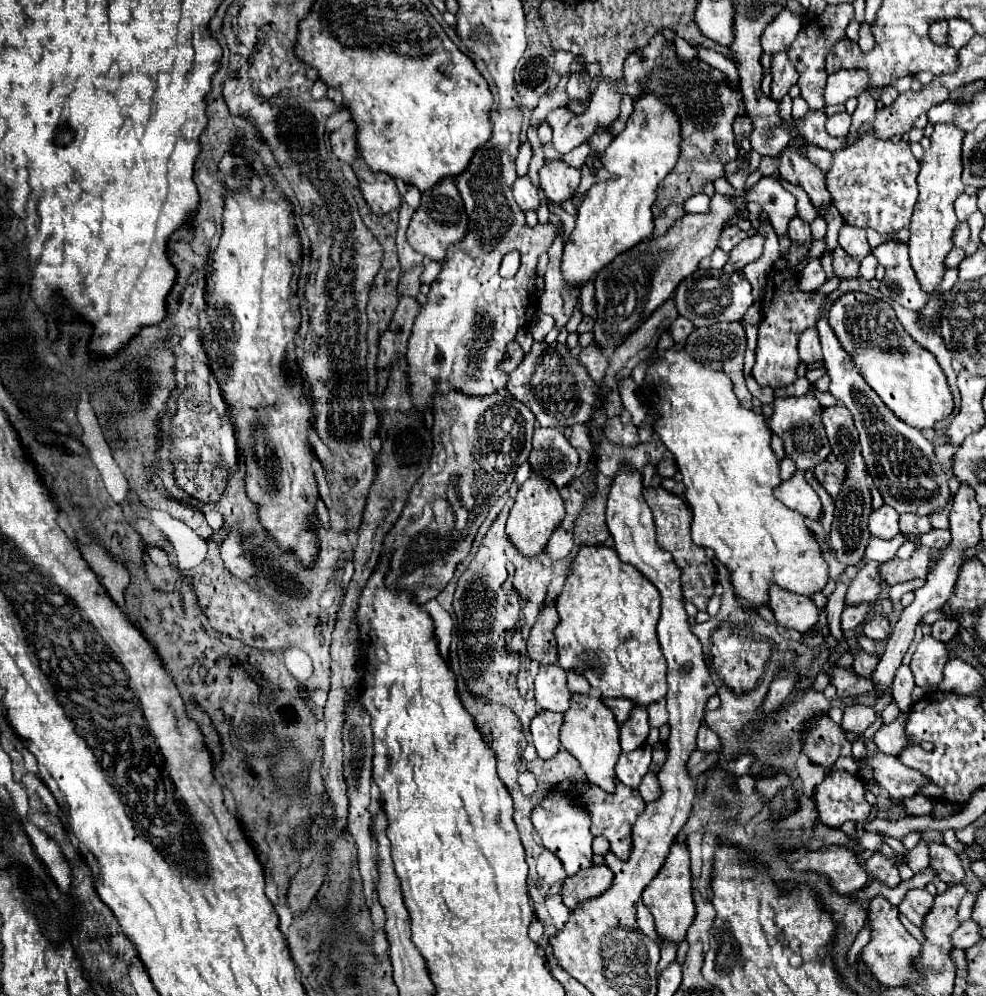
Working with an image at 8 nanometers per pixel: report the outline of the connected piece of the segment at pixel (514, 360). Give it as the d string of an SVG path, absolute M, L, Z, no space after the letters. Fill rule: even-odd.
M513 341L508 344L507 352L509 354L509 359L501 362L499 364L499 369L501 369L501 371L503 371L504 373L509 374L523 360L525 353L522 350L521 346L516 341ZM507 365L511 367L511 371L507 371Z

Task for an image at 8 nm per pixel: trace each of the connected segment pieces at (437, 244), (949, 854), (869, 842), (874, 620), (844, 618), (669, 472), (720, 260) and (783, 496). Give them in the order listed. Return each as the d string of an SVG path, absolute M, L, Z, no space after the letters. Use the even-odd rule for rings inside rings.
M453 179L441 181L433 191L429 191L429 193L423 195L423 203L421 203L419 211L415 211L415 215L411 219L411 225L409 225L409 231L407 231L409 245L417 253L427 255L429 259L443 263L447 247L463 241L465 235L467 235L469 217L465 215L463 207L465 207L463 199L461 199L461 195L459 195Z
M929 843L929 853L931 853L931 867L937 871L937 877L945 881L947 885L957 885L965 877L963 865L957 857L957 853L947 847L945 843Z
M865 831L865 835L861 837L859 841L859 847L861 849L869 849L869 851L875 851L883 845L883 833L877 833L877 831Z
M873 615L869 623L863 625L863 633L873 641L887 641L891 633L891 623L883 615Z
M861 603L861 605L853 605L853 607L845 607L843 615L841 615L841 627L845 631L851 631L859 625L863 625L871 613L871 603Z
M667 457L667 459L663 459L663 461L659 463L657 471L659 471L661 477L675 477L675 475L677 475L677 463Z
M715 249L711 257L707 257L707 259L701 261L701 267L703 269L723 269L723 265L727 263L727 259L729 259L727 253L723 253L721 249Z
M799 471L793 475L793 479L781 483L775 489L775 497L783 505L787 505L789 509L799 511L799 513L803 513L809 519L817 521L821 517L821 513L823 513L821 511L823 505L821 505L819 495L815 493L815 489L805 481L805 477Z

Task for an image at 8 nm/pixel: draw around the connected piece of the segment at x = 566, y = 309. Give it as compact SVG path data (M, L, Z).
M563 225L559 229L559 235L553 239L551 247L547 249L549 265L545 273L545 287L539 297L539 309L543 313L549 313L555 319L555 327L561 329L567 325L579 295L581 287L569 287L567 281L561 275L561 255L563 255Z

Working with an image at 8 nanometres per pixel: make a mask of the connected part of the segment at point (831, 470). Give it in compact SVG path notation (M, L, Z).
M825 461L815 467L817 481L827 489L829 495L837 495L841 491L841 485L847 477L847 465L841 461Z

